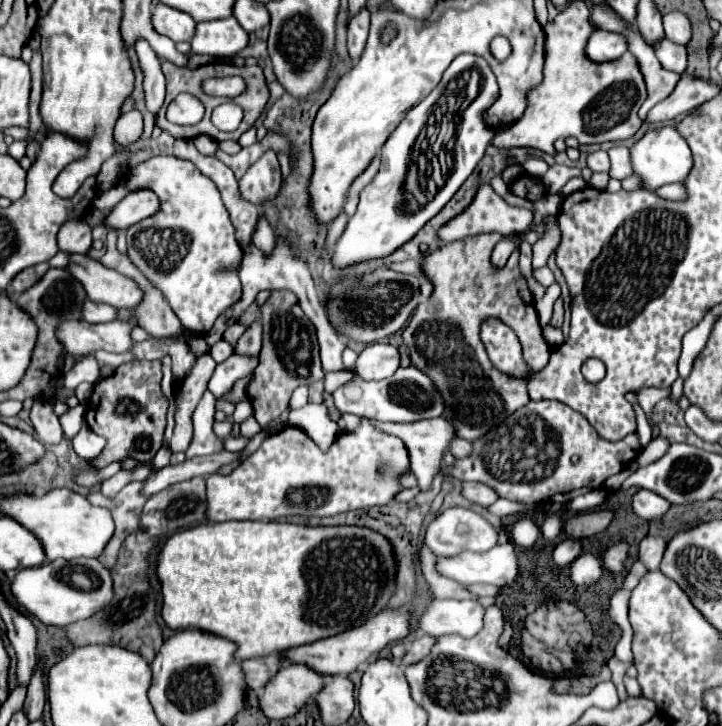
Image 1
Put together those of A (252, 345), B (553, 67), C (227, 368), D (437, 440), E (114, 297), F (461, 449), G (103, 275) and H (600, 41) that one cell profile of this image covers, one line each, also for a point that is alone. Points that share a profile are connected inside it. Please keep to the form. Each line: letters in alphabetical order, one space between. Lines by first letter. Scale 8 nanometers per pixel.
A
B
C
D
E G
F
H

